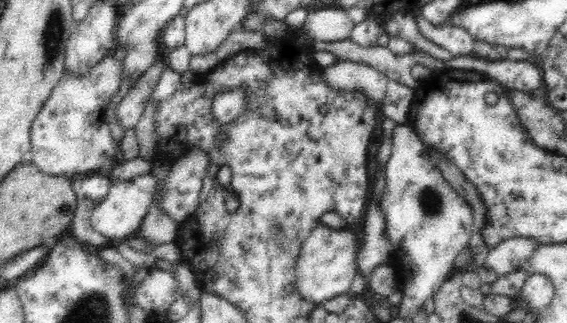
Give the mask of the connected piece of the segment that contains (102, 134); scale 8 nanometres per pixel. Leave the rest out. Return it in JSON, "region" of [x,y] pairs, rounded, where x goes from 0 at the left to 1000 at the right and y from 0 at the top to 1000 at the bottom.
{"region":[[[199,170],[183,176],[150,232],[115,220],[97,260],[76,337],[62,362],[53,399],[51,495],[83,542],[148,542],[171,523],[198,523],[210,446],[203,443],[187,365],[194,310],[208,285],[217,192]]]}

